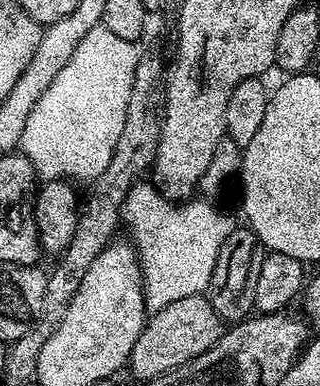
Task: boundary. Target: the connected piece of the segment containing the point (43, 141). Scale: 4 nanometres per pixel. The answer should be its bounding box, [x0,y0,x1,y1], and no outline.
[20,24,140,182]

